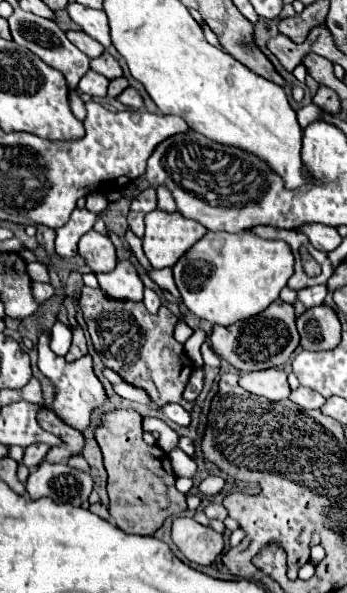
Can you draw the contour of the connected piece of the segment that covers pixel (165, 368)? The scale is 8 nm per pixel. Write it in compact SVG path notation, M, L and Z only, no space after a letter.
M83 285L79 299L91 341L101 355L105 367L113 369L129 385L141 387L155 407L179 403L185 411L193 411L193 401L183 399L185 385L193 373L193 363L181 343L175 341L173 329L179 321L167 307L161 305L157 313L149 313L143 303L109 299L101 289Z

